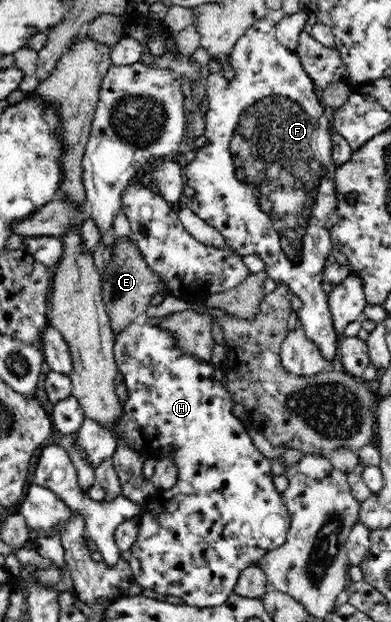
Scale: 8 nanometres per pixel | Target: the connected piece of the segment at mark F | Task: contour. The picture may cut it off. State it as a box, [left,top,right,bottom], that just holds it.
[184,17,340,362]

